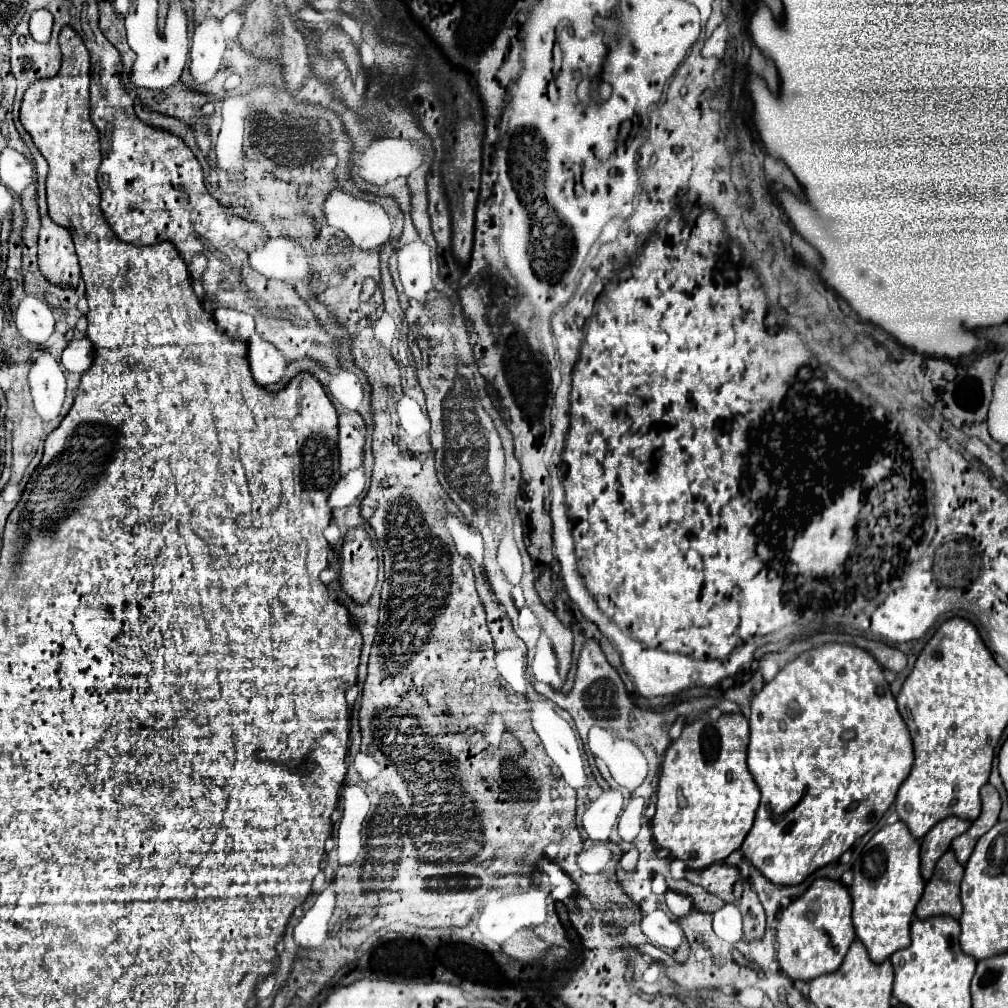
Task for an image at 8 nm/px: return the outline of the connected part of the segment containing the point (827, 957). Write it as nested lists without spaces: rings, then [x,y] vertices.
[[[831,878],[813,880],[805,894],[783,908],[775,926],[775,938],[779,966],[791,980],[809,982],[821,974],[835,972],[855,940],[851,924],[851,894],[847,886]]]

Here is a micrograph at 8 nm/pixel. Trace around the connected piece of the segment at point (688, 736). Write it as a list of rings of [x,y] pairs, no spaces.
[[[735,712],[723,714],[717,720],[703,716],[691,724],[685,724],[681,736],[667,748],[659,774],[657,812],[651,820],[651,830],[657,846],[669,850],[673,858],[685,860],[687,868],[699,870],[715,862],[723,862],[733,850],[741,848],[747,832],[753,826],[755,810],[759,806],[759,788],[747,768],[747,744],[749,720],[745,714]]]

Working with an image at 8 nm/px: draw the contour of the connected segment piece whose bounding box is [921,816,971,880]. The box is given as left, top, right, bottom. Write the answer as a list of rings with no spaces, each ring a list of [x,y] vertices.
[[[949,816],[945,820],[941,820],[939,824],[935,824],[931,828],[931,832],[921,840],[921,876],[925,880],[931,878],[933,868],[937,864],[937,860],[949,850],[951,842],[963,834],[967,828],[971,826],[971,820],[959,818],[959,816]]]

